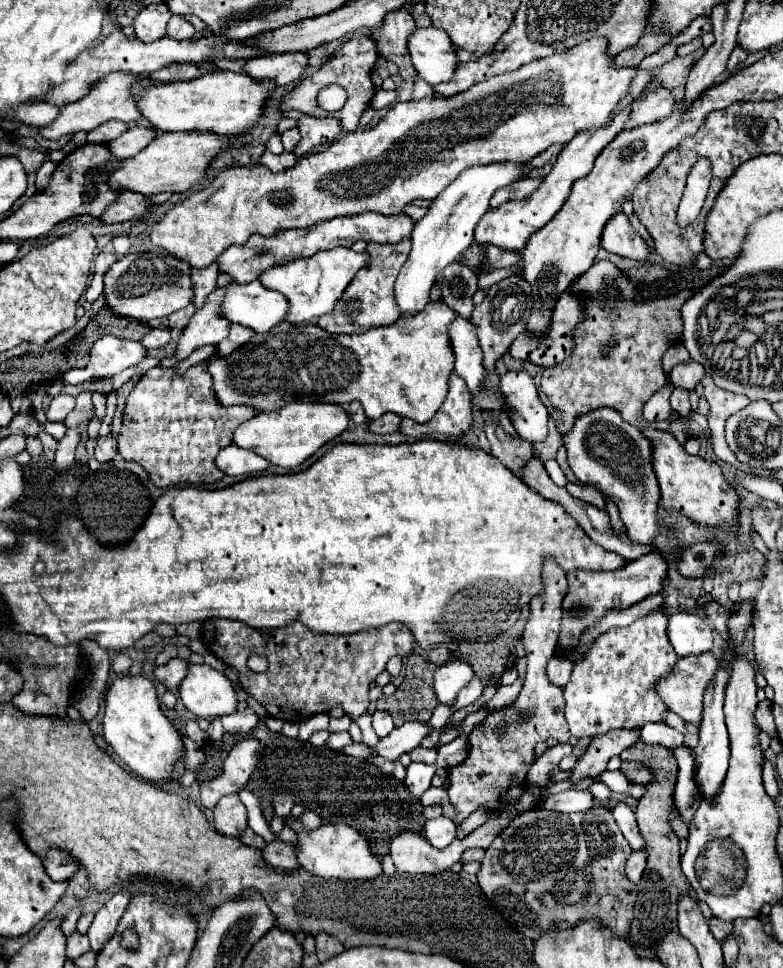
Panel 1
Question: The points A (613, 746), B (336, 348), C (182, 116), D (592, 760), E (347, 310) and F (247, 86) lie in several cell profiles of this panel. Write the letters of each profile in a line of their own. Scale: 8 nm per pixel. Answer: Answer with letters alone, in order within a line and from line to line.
A D
B
C F
E

